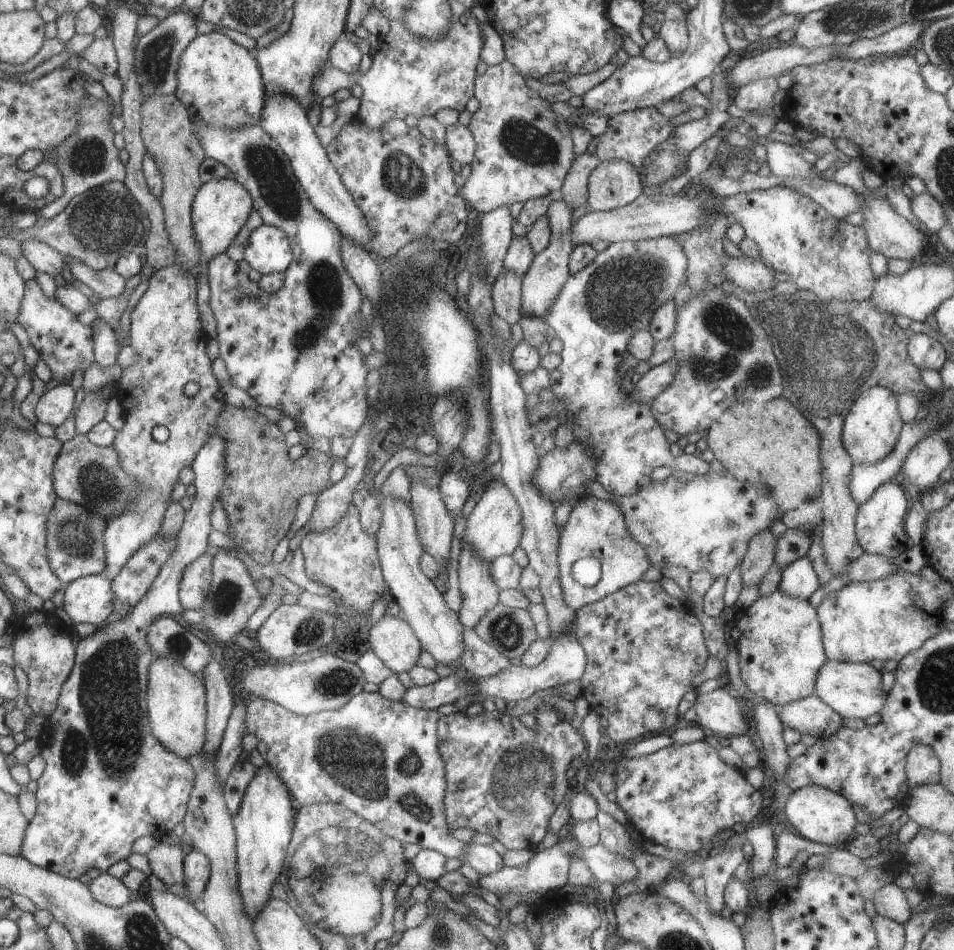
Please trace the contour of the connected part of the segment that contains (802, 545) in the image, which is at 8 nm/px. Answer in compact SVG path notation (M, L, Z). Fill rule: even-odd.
M787 529L784 536L777 540L775 563L784 568L796 559L806 557L812 537L803 529Z

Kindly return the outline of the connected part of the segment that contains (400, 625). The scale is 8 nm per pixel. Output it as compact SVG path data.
M386 612L378 621L371 622L371 649L394 673L409 672L416 665L422 645L414 629L403 616Z

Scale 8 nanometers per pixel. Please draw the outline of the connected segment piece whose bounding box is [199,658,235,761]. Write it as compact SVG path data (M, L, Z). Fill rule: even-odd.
M212 658L202 672L207 696L207 719L205 743L199 754L208 761L212 761L217 755L228 719L235 706L232 687L226 682L222 669L216 659Z

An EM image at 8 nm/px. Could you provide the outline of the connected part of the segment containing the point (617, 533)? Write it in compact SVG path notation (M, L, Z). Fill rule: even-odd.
M589 493L573 506L563 529L559 529L558 564L566 604L575 611L616 592L619 588L642 581L644 572L652 565L644 546L636 541L627 529L619 504ZM586 557L599 559L604 565L600 580L591 587L578 584L571 569L574 562Z

